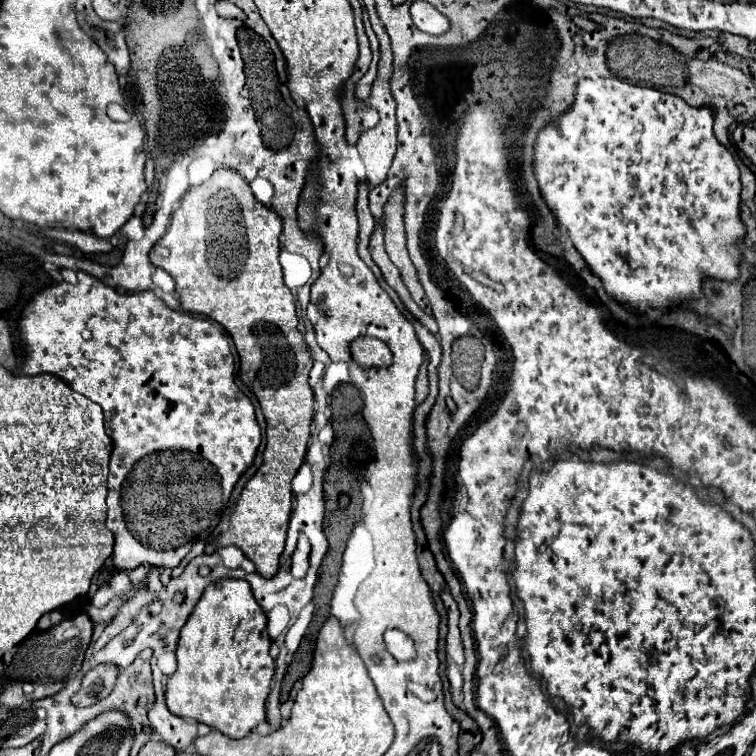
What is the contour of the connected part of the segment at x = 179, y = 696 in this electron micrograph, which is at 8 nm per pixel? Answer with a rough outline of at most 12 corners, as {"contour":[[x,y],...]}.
{"contour":[[248,581],[206,587],[168,709],[242,739],[266,723],[266,613]]}

